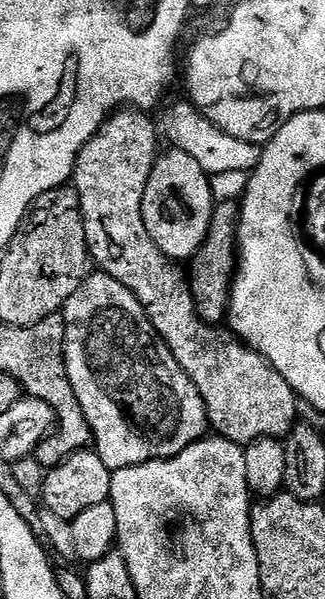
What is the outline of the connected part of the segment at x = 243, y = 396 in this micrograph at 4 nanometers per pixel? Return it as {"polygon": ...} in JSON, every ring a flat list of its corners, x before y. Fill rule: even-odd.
{"polygon":[[119,109,110,118,105,119,102,128,95,133,80,149,74,162,72,186,80,197,80,209,84,217,86,245,90,249,90,258,97,270,104,275,111,275,124,289,128,289,140,301,148,321,156,329,162,342,168,345,172,357,188,373,192,385,200,393,206,406,206,418,209,426,214,427,221,438,233,443,247,444,257,439,282,439,299,422,298,407,300,400,295,395,292,385,284,381,280,373,259,351,247,347,233,331,222,325,205,323,198,316,190,284,177,262,166,256,154,239,148,219,142,216,142,202,147,202,148,188,152,183,154,163,160,154,160,131,156,123,149,119,142,109]]}

